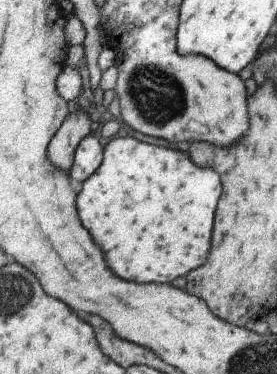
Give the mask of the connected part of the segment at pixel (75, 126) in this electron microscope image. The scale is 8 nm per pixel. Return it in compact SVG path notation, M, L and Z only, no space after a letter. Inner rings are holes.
M69 111L55 131L55 136L49 140L47 156L60 171L65 171L67 176L74 150L79 141L90 134L89 124L85 111Z

